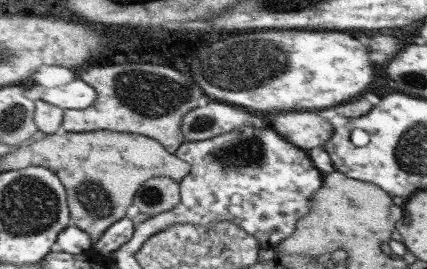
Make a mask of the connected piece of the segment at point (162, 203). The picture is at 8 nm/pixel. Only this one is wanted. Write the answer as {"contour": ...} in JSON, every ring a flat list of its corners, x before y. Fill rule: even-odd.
{"contour":[[166,176,145,180,133,194,131,204,138,212,155,215,174,208,179,201,179,183]]}

